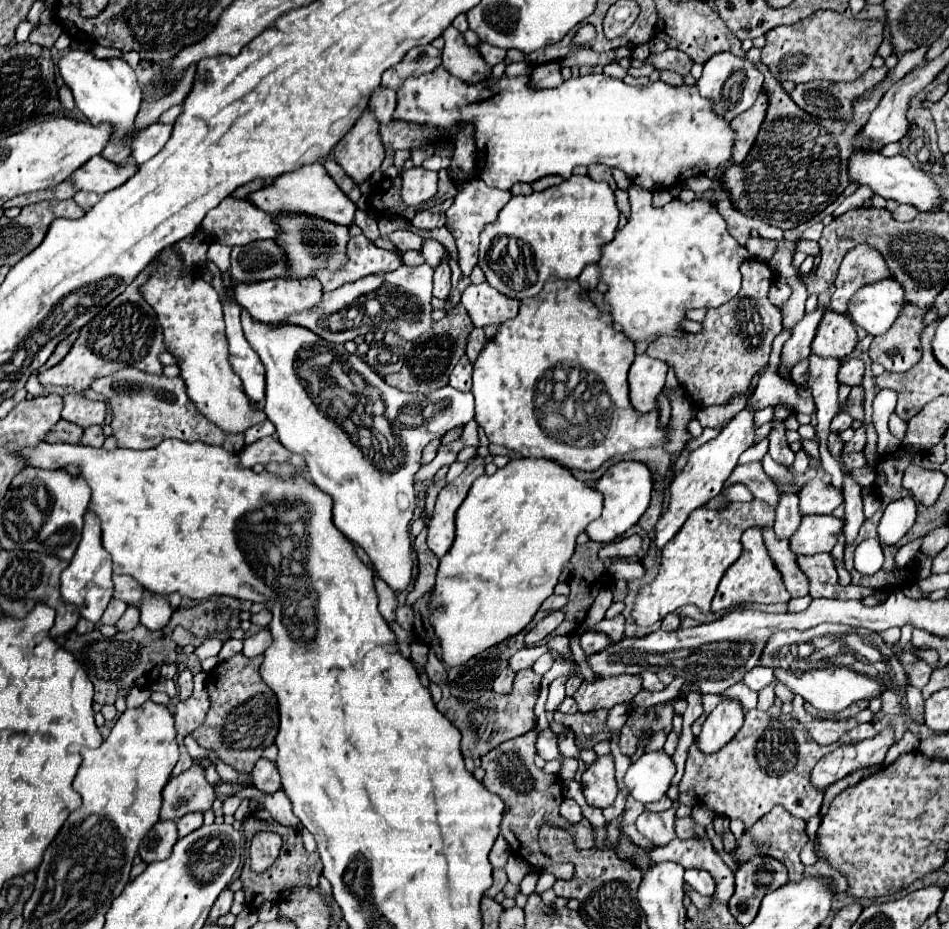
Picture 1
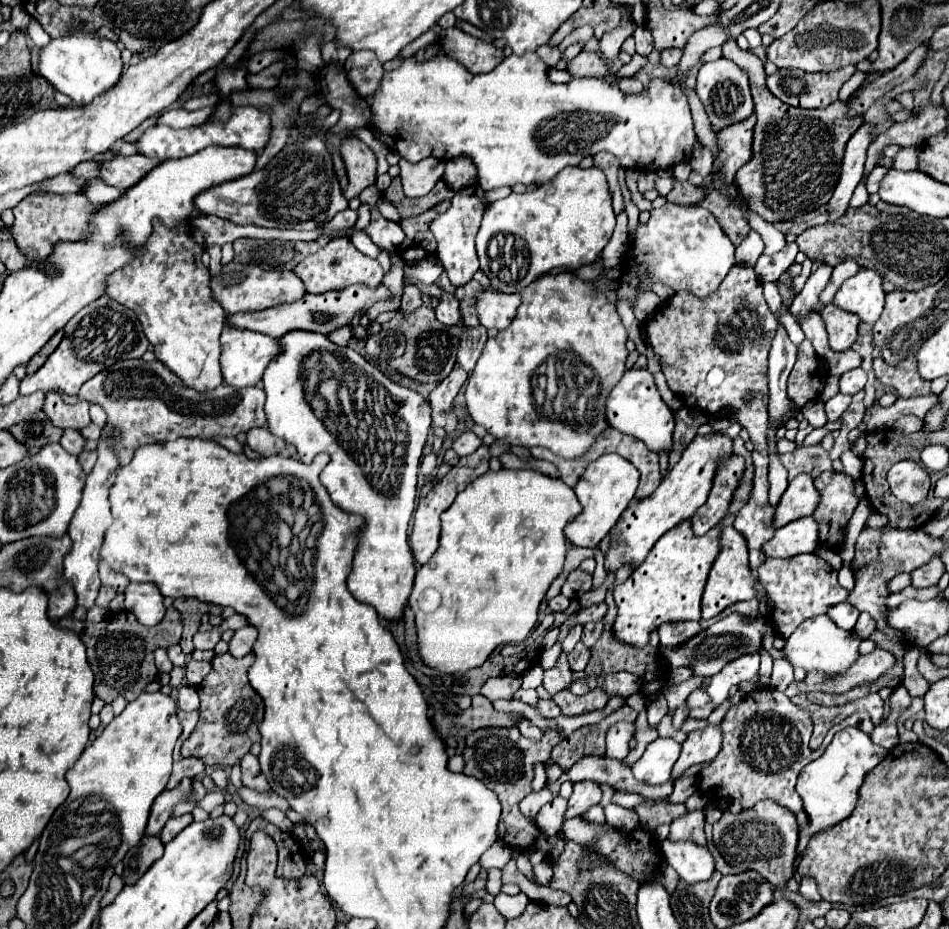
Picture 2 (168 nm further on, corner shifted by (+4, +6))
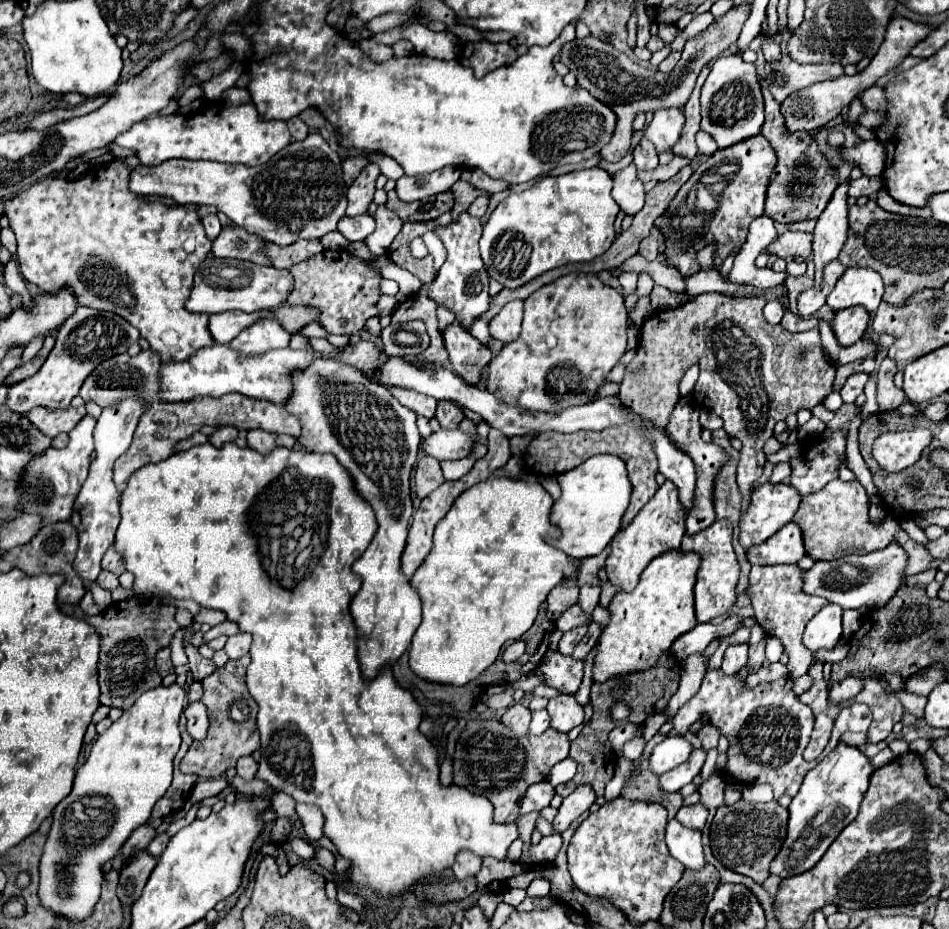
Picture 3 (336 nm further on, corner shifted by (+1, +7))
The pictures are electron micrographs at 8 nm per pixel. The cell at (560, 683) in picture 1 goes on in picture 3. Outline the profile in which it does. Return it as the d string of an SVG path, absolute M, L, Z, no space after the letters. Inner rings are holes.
M586 584L586 586L580 588L580 600L578 600L578 604L580 604L580 608L582 608L584 612L592 614L592 610L594 610L596 604L598 604L598 598L600 598L600 586L590 586L590 584Z

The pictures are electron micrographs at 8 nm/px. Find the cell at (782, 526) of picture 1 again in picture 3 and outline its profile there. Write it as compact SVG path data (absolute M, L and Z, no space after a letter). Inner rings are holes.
M778 462L772 470L772 482L784 482L792 474L792 468L788 468L788 462Z

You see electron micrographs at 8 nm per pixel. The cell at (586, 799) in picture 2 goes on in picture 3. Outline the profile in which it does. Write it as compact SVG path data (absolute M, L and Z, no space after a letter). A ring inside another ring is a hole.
M586 784L580 786L578 790L574 790L570 796L566 796L556 818L552 820L554 832L562 834L582 812L586 812L594 804L594 800L596 800L596 796L594 796L592 788L586 786Z

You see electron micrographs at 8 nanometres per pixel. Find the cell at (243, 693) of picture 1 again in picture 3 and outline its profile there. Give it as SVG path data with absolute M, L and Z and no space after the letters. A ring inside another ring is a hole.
M250 656L228 660L224 668L214 670L210 676L202 680L204 686L202 702L208 708L210 728L208 728L208 736L200 740L200 744L192 742L188 754L180 762L180 772L196 774L200 778L220 778L228 768L236 766L238 758L250 756L260 748L260 736L256 728L258 706L248 694L244 682L248 664L250 664Z

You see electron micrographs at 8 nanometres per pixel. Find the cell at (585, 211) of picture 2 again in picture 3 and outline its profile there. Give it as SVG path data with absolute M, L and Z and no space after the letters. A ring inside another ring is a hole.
M596 166L562 176L548 176L524 192L510 194L490 214L490 220L484 226L484 234L480 238L480 254L490 278L498 280L504 288L520 288L522 284L552 268L560 268L568 262L590 262L596 256L602 256L616 238L614 220L620 212L620 206L610 192L612 176Z

